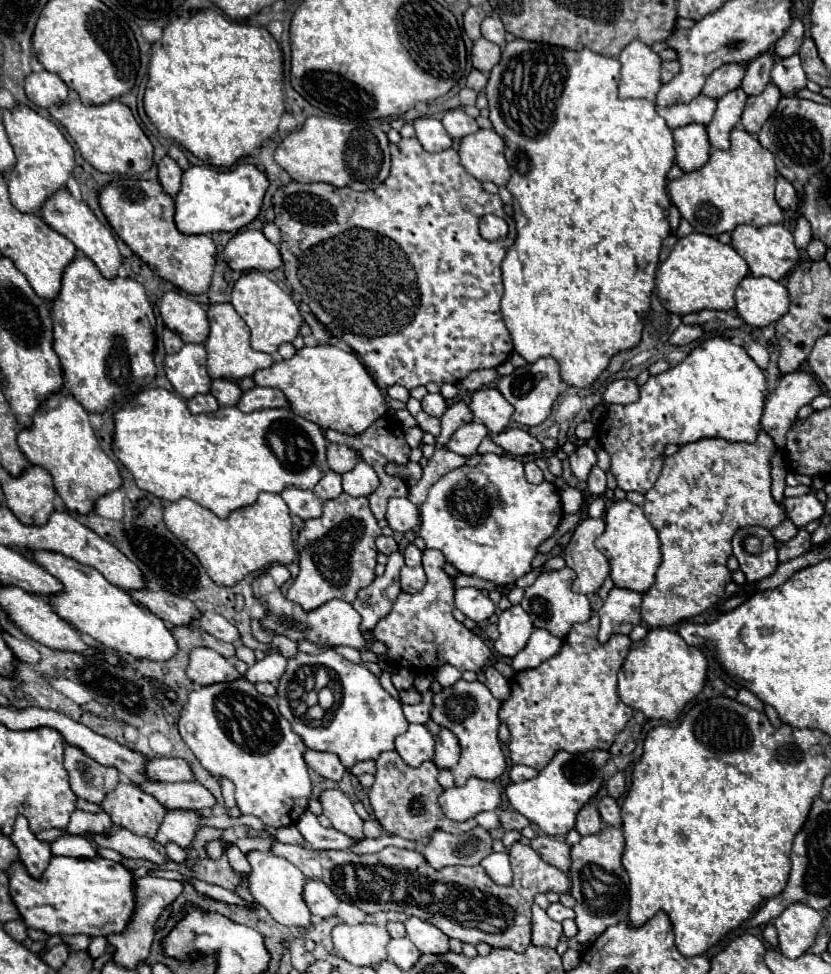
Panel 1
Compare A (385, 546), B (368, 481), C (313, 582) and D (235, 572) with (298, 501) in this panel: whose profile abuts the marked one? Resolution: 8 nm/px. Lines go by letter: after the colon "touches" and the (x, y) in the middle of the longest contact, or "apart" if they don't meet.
A: apart
B: apart
C: touches (319, 515)
D: touches (285, 503)

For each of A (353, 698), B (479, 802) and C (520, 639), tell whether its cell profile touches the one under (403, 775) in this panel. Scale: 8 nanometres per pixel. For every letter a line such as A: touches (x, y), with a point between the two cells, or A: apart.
A: touches (382, 753)
B: touches (444, 812)
C: apart

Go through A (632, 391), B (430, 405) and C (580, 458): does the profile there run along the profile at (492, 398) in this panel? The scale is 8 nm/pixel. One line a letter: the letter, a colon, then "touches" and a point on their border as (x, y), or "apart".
A: apart
B: apart
C: apart

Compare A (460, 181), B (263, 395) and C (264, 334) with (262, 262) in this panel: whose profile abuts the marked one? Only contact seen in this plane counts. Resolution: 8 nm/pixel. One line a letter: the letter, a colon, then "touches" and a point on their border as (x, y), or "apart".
A: touches (280, 255)
B: apart
C: touches (253, 269)

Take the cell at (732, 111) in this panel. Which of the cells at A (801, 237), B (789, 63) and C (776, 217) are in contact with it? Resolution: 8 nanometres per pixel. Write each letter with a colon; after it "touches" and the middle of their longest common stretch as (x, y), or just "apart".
A: apart
B: apart
C: touches (729, 140)

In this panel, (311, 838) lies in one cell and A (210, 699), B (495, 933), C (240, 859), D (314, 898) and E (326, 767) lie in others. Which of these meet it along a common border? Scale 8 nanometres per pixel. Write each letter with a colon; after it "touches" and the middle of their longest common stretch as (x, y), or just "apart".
A: touches (299, 817)
B: touches (325, 849)
C: apart
D: apart
E: apart

